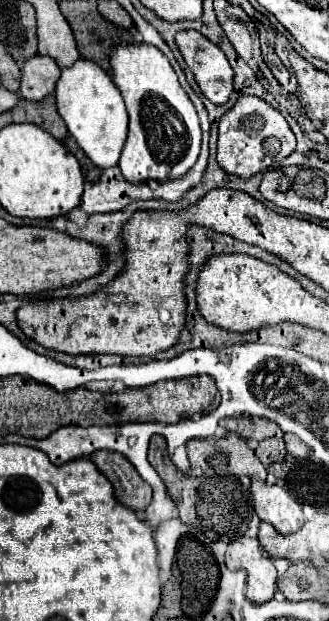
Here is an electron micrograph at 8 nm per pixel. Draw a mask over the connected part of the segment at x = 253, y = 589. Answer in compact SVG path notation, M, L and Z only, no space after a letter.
M241 536L231 542L225 554L229 570L247 570L247 598L253 604L269 602L275 594L277 570L269 558L265 558L259 542L255 538Z

